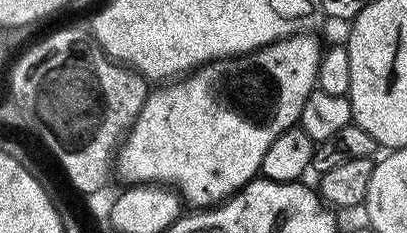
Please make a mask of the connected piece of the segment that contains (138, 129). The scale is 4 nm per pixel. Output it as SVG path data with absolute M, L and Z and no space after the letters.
M313 34L302 36L288 36L282 40L277 40L273 44L268 44L262 48L256 48L246 56L235 56L228 60L215 60L208 64L202 64L200 68L188 73L184 78L170 83L168 86L157 86L150 91L149 96L143 102L143 108L135 118L135 122L129 130L128 137L125 138L115 160L115 168L118 177L121 176L127 184L162 184L166 186L176 186L182 199L194 209L212 207L220 204L225 199L229 199L239 189L245 187L250 180L254 179L261 170L263 158L267 154L267 149L284 130L294 127L301 119L303 105L311 92L317 88L317 74L319 72L319 62L323 44L313 37Z

